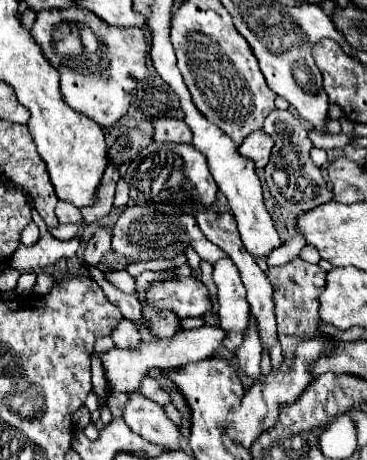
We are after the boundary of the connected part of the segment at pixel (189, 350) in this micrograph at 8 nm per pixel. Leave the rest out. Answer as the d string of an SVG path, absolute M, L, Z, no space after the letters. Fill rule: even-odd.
M202 326L198 330L182 330L180 334L168 340L140 342L132 348L112 348L108 352L98 354L98 358L102 360L102 370L112 392L134 392L140 388L140 380L152 368L178 368L188 362L200 362L204 358L210 358L216 350L224 348L222 342L224 330L220 326Z

